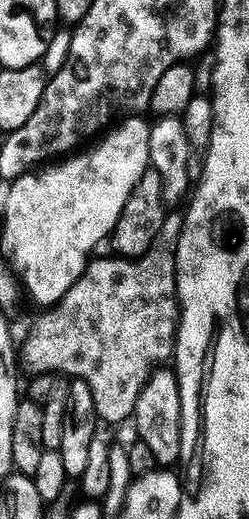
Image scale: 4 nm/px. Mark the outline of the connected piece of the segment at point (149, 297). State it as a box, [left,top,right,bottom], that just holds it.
[18,218,178,424]

